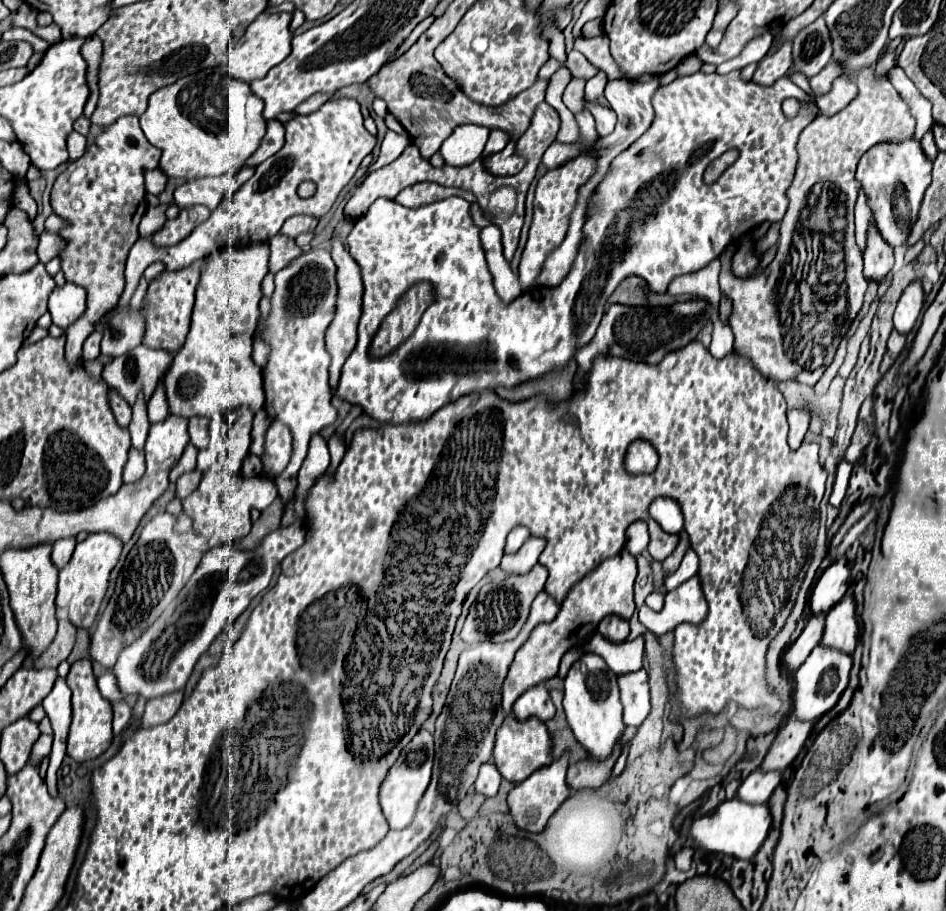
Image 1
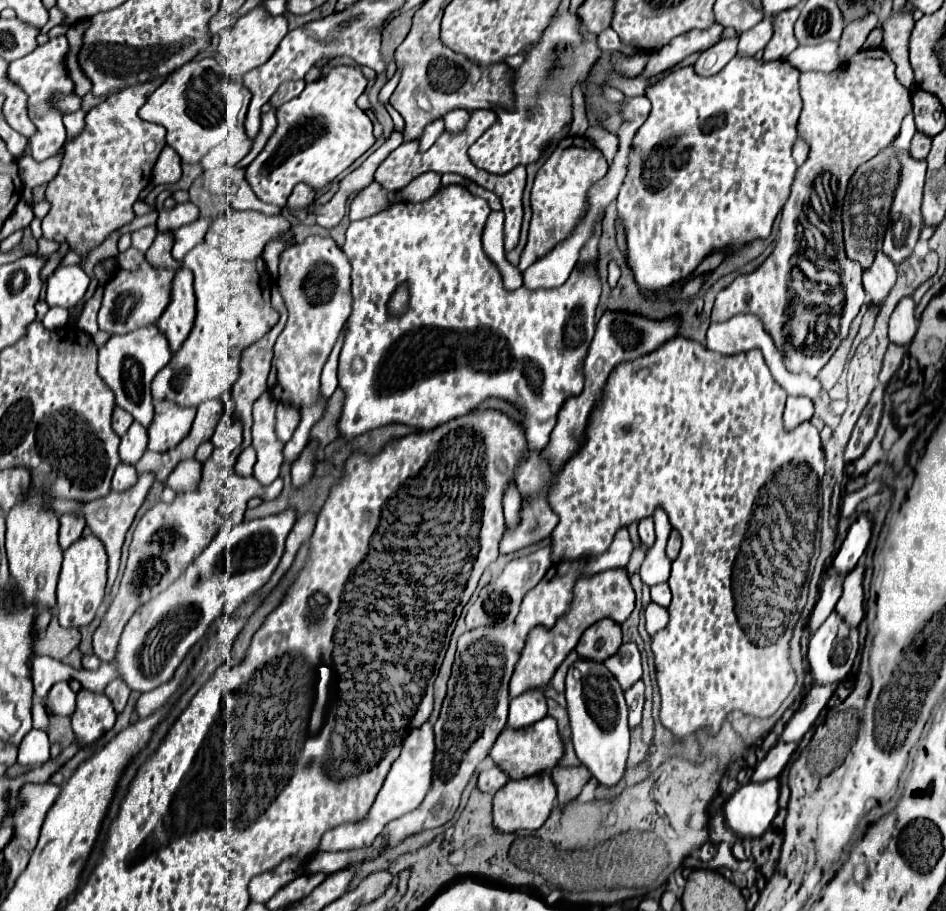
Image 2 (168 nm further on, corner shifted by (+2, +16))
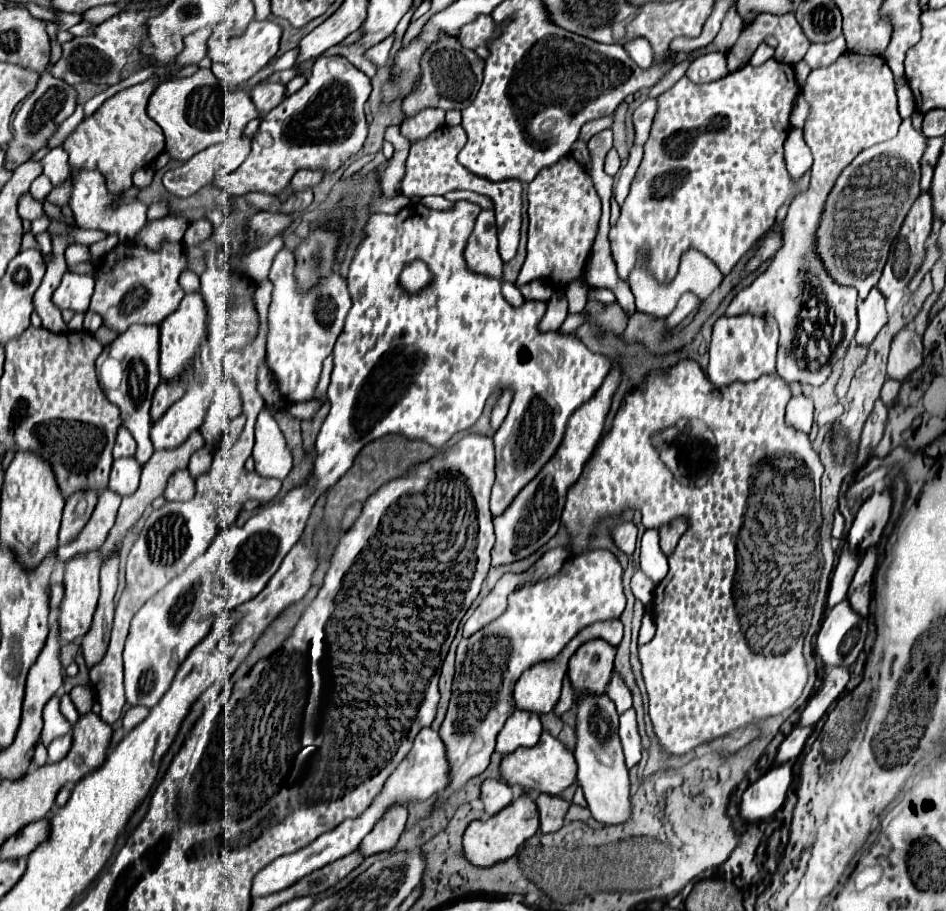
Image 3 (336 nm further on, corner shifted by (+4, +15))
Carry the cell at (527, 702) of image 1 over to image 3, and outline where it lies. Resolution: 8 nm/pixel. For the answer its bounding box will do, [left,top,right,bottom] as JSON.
[497,709,541,755]

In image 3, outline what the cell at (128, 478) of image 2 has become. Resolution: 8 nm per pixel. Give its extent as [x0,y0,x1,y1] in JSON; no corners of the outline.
[57,489,121,561]

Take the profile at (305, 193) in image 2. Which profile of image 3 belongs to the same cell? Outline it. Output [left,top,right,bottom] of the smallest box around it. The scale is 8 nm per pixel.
[291,171,321,191]

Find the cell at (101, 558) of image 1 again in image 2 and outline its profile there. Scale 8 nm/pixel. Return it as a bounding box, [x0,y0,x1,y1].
[57,536,107,628]

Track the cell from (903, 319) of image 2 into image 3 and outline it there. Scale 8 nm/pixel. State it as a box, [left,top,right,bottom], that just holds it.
[887,323,923,381]

